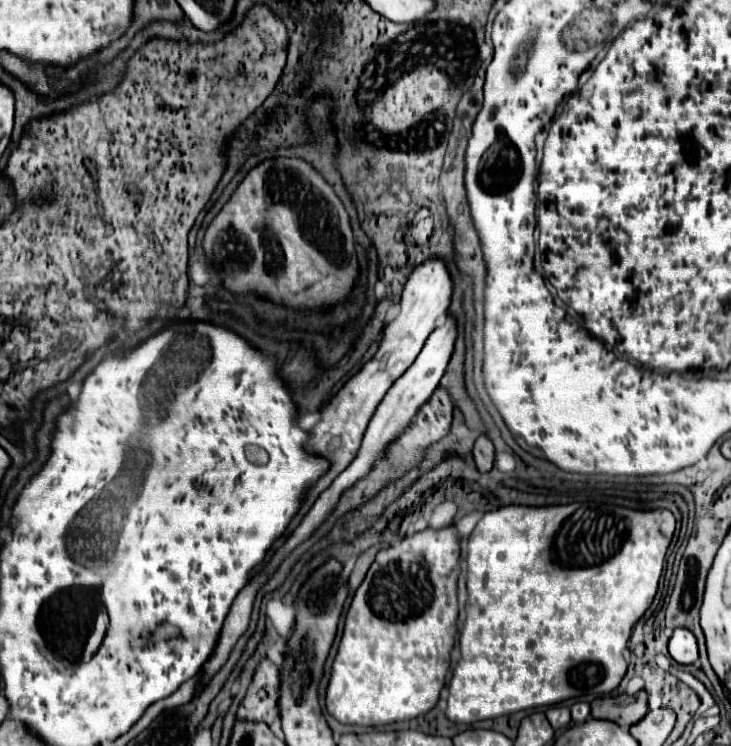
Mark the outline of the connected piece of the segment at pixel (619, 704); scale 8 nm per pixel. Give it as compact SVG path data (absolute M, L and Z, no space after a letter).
M640 690L634 696L600 696L592 702L592 716L600 720L610 720L624 730L644 718L648 712L648 694Z

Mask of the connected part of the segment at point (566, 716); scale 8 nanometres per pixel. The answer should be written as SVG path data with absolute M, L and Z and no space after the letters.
M560 706L560 708L548 708L546 714L548 714L548 720L552 722L554 730L570 726L570 708L564 708L564 706Z

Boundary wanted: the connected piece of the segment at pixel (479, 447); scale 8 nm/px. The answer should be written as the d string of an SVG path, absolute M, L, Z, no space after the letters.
M480 434L474 442L474 448L472 448L472 456L474 456L474 462L478 466L478 470L490 470L492 464L494 464L494 446L492 446L492 440L486 436L486 434Z

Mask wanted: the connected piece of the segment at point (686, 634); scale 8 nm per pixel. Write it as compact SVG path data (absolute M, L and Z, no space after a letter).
M676 628L670 638L670 656L678 664L694 664L698 660L698 644L690 630Z

